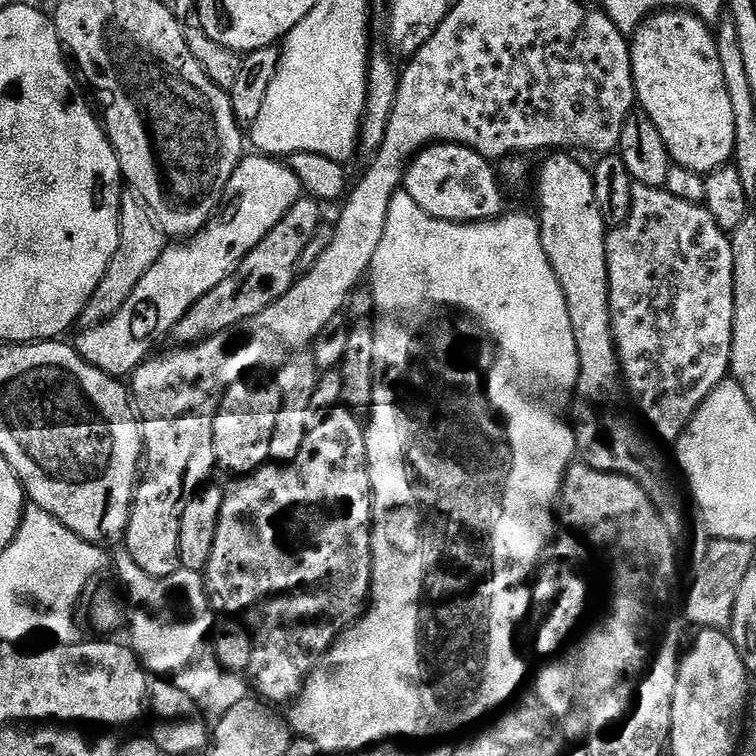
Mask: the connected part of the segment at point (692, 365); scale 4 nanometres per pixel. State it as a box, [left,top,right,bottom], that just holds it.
[606,184,734,442]

